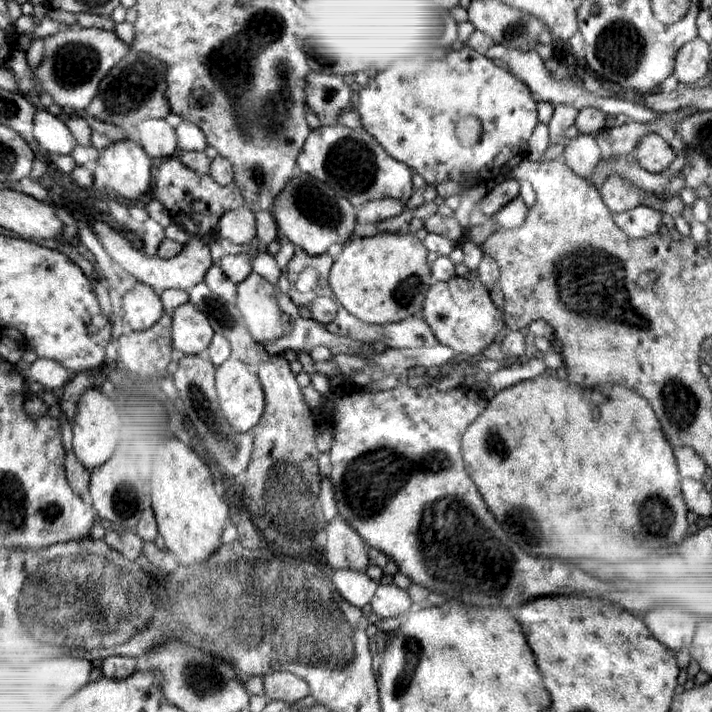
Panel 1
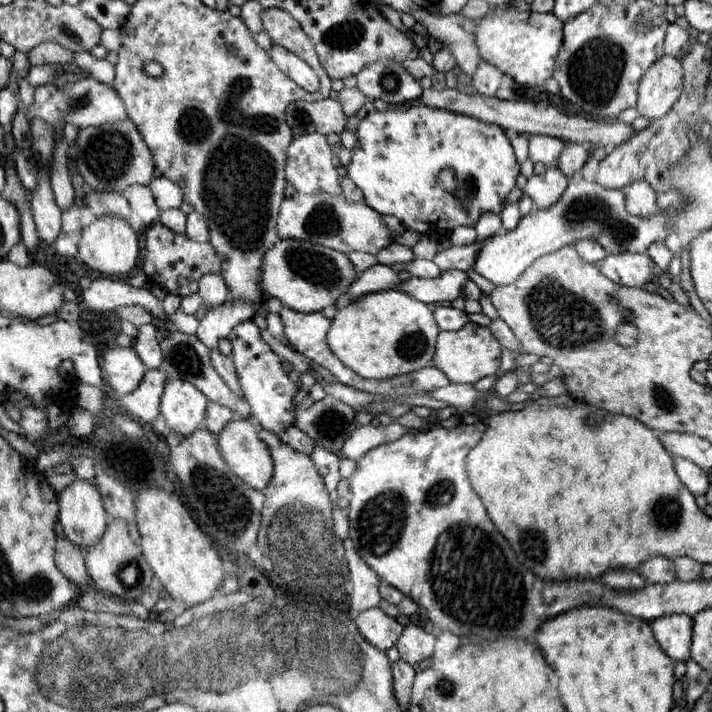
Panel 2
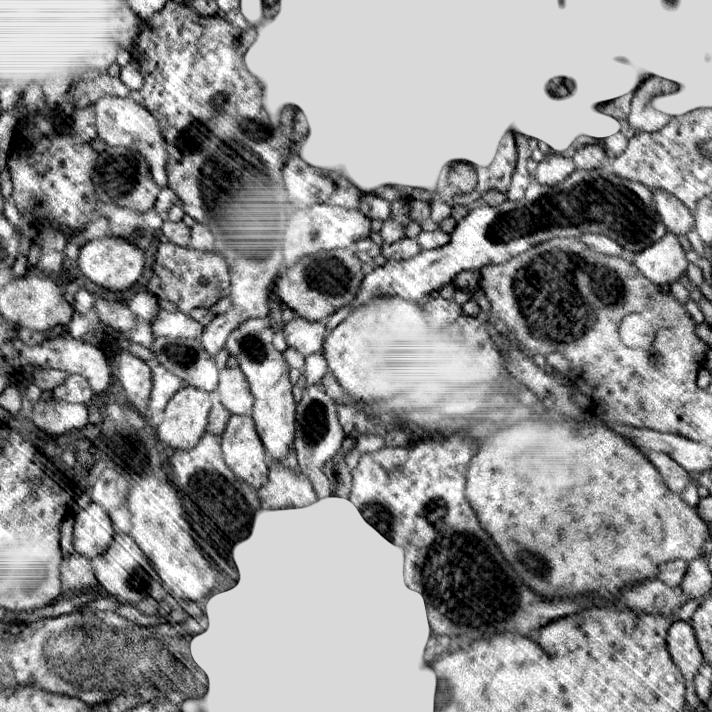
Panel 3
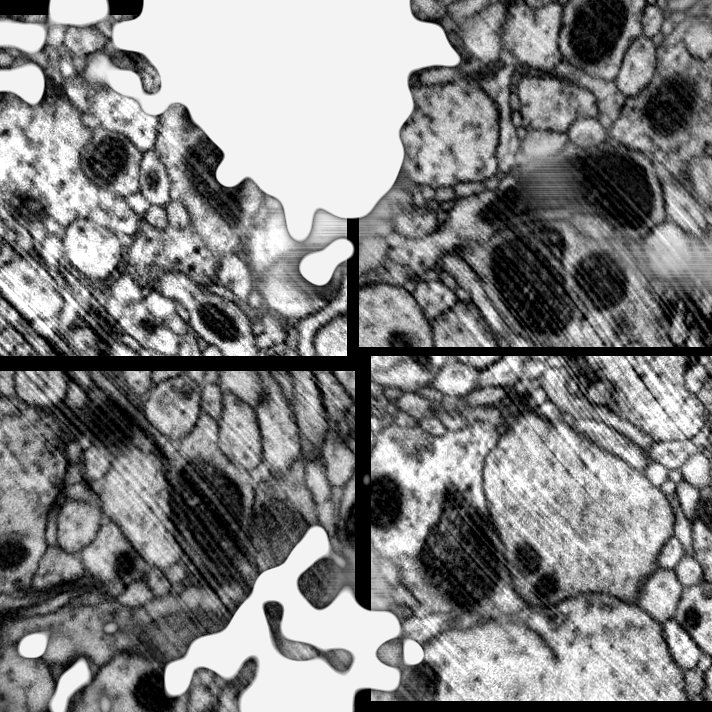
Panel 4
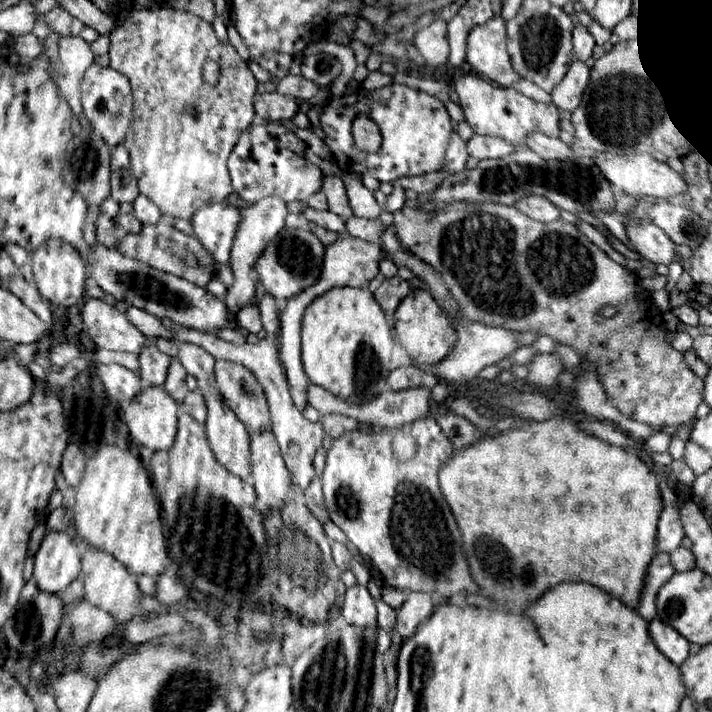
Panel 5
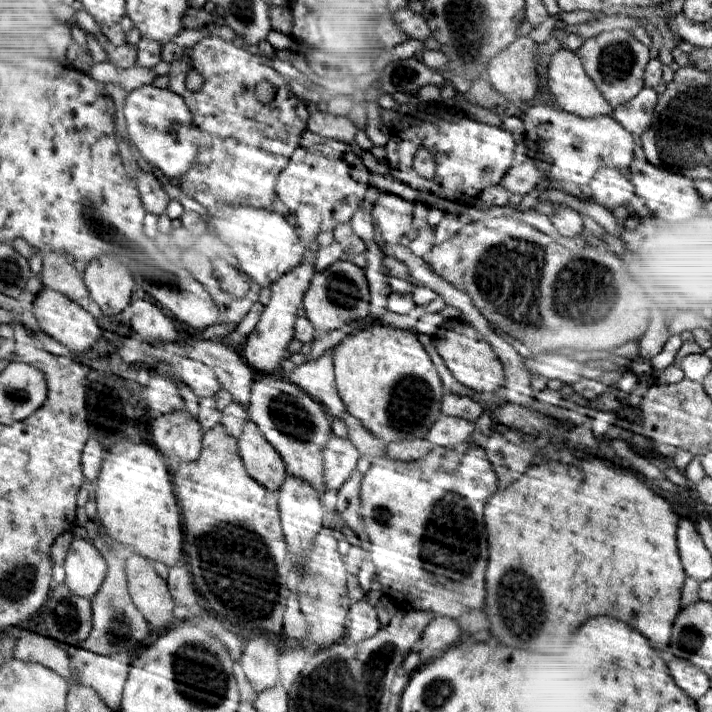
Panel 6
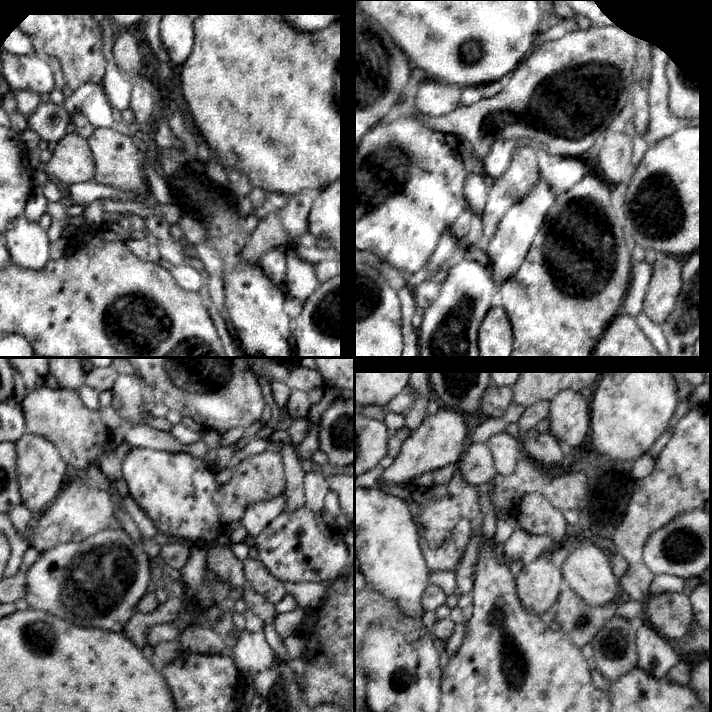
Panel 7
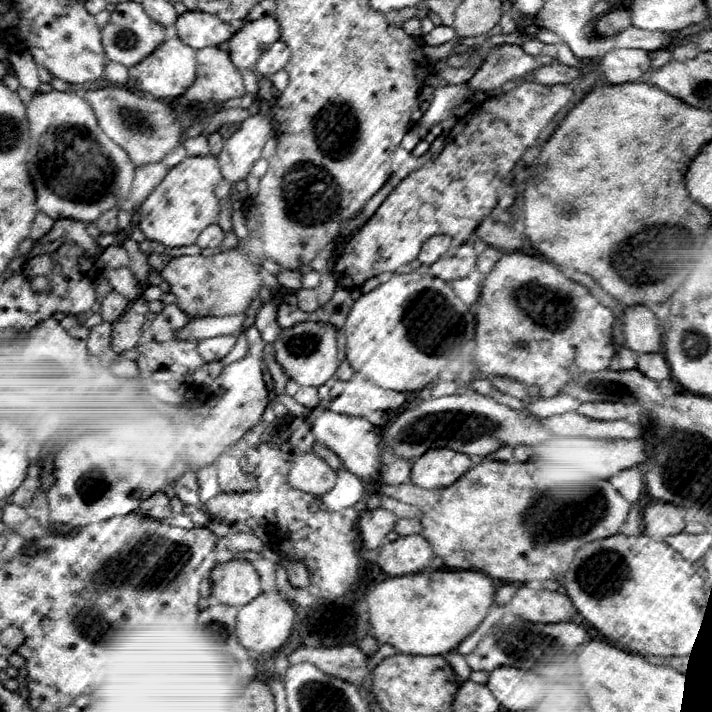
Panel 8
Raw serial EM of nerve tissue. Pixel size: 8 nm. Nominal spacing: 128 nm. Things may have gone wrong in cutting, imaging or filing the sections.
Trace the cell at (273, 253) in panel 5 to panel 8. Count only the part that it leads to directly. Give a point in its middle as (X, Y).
(309, 352)

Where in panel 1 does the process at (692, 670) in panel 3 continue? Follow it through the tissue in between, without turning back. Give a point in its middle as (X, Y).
(674, 627)

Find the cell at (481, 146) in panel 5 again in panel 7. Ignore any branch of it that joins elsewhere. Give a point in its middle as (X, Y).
(143, 435)

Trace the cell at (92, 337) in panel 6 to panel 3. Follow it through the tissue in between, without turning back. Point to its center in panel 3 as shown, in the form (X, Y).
(34, 302)

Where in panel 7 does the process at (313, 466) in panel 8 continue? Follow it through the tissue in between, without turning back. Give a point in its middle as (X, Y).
(477, 466)

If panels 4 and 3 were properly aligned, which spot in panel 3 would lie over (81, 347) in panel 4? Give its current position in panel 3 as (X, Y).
(97, 368)

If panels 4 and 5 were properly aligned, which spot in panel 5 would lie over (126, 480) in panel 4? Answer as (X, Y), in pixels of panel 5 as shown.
(109, 493)

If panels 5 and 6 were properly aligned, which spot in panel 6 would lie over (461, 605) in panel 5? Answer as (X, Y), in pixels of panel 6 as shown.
(485, 641)

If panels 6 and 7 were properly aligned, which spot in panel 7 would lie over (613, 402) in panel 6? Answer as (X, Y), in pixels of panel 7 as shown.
(167, 208)

